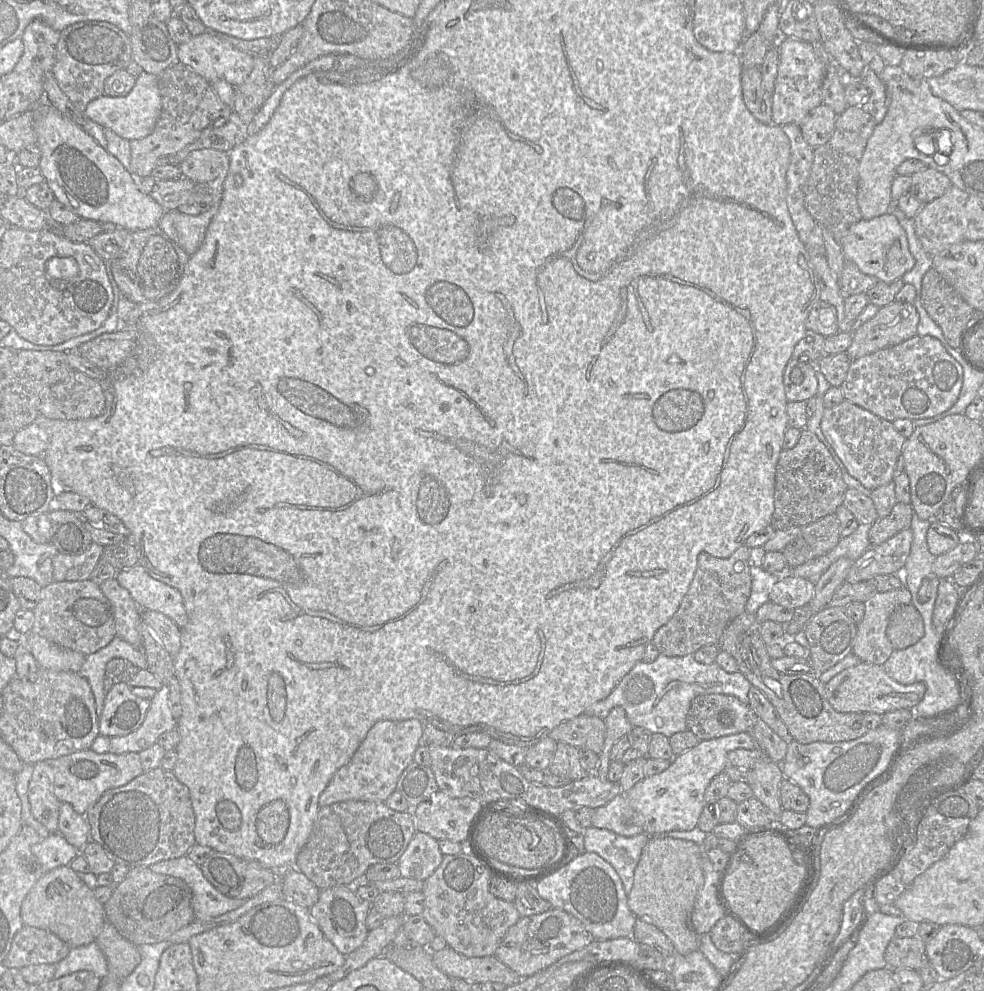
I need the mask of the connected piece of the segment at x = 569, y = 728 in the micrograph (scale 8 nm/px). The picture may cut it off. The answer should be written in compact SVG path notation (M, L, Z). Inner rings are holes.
M582 713L559 724L548 736L556 742L565 742L579 750L590 750L599 755L605 734L603 719Z

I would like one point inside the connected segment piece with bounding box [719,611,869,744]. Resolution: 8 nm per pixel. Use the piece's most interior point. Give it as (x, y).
(800, 699)

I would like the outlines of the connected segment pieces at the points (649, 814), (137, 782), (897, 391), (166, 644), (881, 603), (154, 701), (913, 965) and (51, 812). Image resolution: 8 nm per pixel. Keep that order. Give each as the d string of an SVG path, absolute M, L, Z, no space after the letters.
M740 732L709 740L701 740L695 747L676 755L663 772L645 777L625 794L629 805L644 818L644 833L649 836L666 836L670 831L691 831L706 804L705 791L710 782L728 766L730 751L755 749L757 741L750 732Z
M157 767L144 771L127 784L109 789L88 809L85 818L90 825L90 840L100 844L115 863L131 867L150 866L162 860L179 858L196 843L194 836L195 814L190 792L172 770Z
M915 335L897 345L851 360L846 377L839 387L844 399L892 422L900 418L910 420L929 418L946 411L957 401L962 383L962 367L946 351L942 343L933 336Z
M142 610L142 621L147 624L166 651L175 656L181 648L181 629L163 613Z
M905 586L877 592L865 601L865 612L858 624L852 653L862 662L883 666L894 651L886 635L889 617L897 607L909 605L911 601L911 593Z
M169 686L162 687L151 698L150 707L141 726L125 736L98 735L90 747L96 753L141 752L156 743L159 736L176 728L169 704Z
M918 936L894 937L886 947L884 959L891 969L913 969L918 971L930 964L926 955L926 943Z
M38 761L28 787L31 813L50 833L58 832L61 802L53 793L53 770L49 761Z

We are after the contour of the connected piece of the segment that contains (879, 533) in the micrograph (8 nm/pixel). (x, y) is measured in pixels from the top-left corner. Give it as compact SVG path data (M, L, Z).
M897 502L887 516L872 524L869 530L871 546L880 545L900 531L910 528L912 516L913 509L910 504Z

